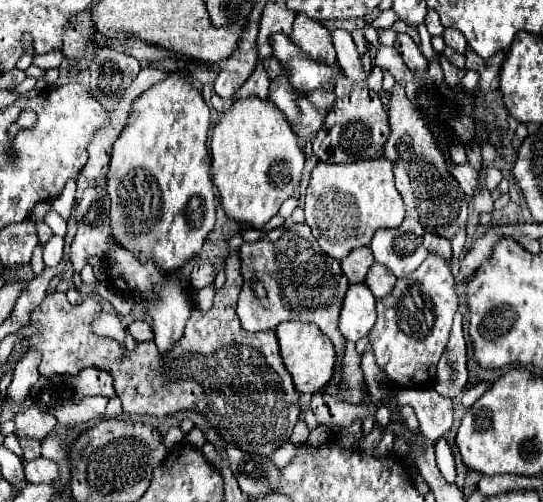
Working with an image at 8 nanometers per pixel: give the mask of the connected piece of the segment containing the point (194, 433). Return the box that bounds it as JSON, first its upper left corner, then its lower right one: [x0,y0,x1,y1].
[184,427,206,449]

